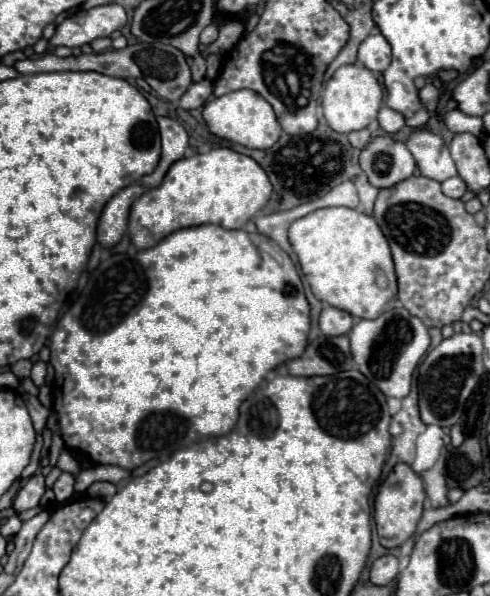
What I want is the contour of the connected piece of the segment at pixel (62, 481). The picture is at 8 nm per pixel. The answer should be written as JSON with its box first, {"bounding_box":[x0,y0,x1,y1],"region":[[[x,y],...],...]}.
{"bounding_box":[52,472,74,502],"region":[[[62,472],[62,476],[56,480],[52,490],[56,494],[56,502],[66,502],[74,494],[74,476],[68,472]]]}

